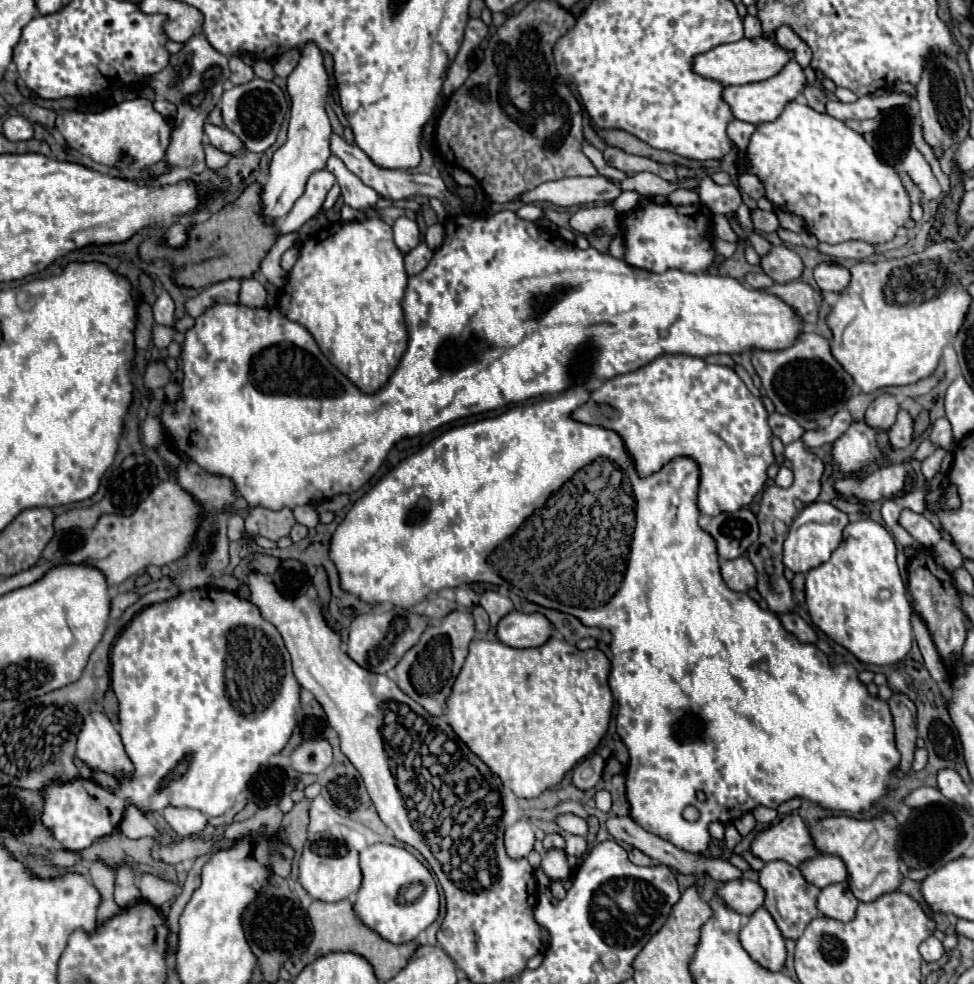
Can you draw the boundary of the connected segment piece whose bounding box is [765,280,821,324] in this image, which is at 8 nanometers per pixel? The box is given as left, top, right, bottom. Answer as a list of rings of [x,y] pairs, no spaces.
[[[795,280],[795,282],[787,282],[787,284],[773,284],[765,292],[787,302],[805,324],[817,322],[817,310],[821,304],[821,296],[815,290],[811,290],[809,284]]]

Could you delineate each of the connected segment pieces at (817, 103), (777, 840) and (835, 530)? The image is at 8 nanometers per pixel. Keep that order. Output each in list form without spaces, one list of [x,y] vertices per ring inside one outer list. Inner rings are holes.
[[[805,86],[805,90],[803,90],[803,96],[807,98],[807,104],[811,106],[811,108],[815,108],[817,112],[825,112],[825,102],[827,102],[827,96],[825,96],[825,92],[821,90],[821,88],[817,88],[817,86]]]
[[[787,814],[783,820],[755,834],[751,854],[763,862],[783,860],[791,866],[801,866],[807,858],[817,856],[805,822],[797,814]]]
[[[813,502],[805,506],[799,516],[793,520],[785,546],[783,546],[783,564],[793,572],[809,572],[811,568],[817,568],[819,564],[827,562],[831,552],[839,546],[843,528],[847,526],[849,518],[845,512],[835,508],[829,502]]]

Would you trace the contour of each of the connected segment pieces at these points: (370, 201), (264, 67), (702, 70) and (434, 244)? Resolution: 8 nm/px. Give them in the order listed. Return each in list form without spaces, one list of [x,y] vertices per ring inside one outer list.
[[[335,156],[329,158],[327,170],[335,174],[335,178],[337,178],[339,186],[341,186],[341,194],[343,194],[343,198],[345,198],[345,204],[349,204],[349,206],[355,208],[355,210],[365,212],[365,214],[371,216],[371,218],[379,216],[379,214],[377,214],[377,208],[375,208],[375,202],[379,200],[379,194],[377,194],[373,188],[365,186],[365,184],[363,184],[353,172],[349,172],[349,170],[343,166],[343,162],[341,162],[339,158],[335,158]]]
[[[257,60],[255,64],[253,64],[253,72],[255,72],[255,76],[257,78],[261,78],[261,80],[273,80],[273,68],[271,68],[271,64],[267,62],[267,60]]]
[[[741,38],[737,42],[719,44],[703,54],[697,54],[693,58],[693,70],[695,70],[695,74],[715,80],[723,86],[749,84],[749,82],[759,82],[759,80],[767,80],[767,78],[775,76],[791,58],[793,58],[791,52],[773,44],[767,38]]]
[[[433,224],[427,228],[425,232],[425,242],[431,250],[437,250],[441,244],[443,244],[443,238],[445,238],[445,228],[443,224]]]

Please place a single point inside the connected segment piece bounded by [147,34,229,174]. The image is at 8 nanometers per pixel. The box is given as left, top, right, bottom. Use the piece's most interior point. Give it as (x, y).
(193, 80)

